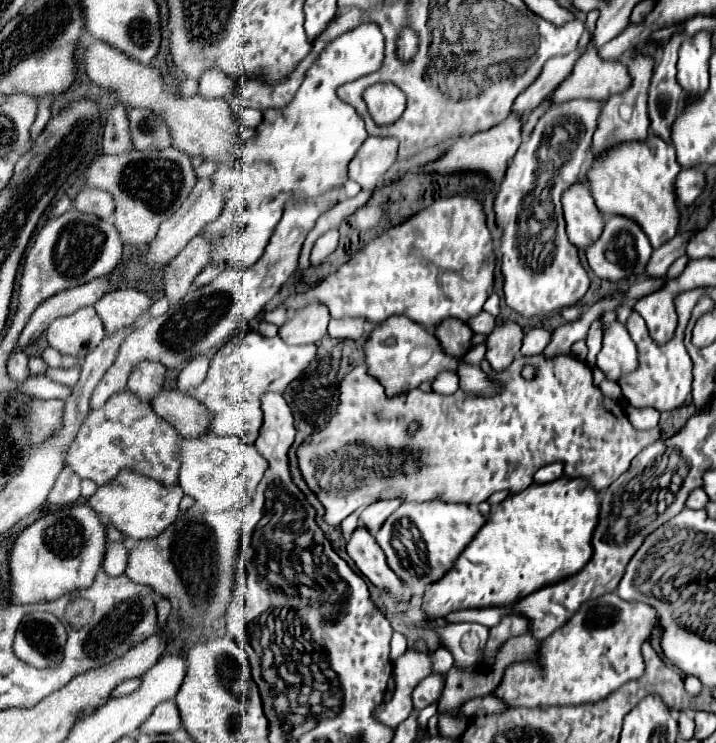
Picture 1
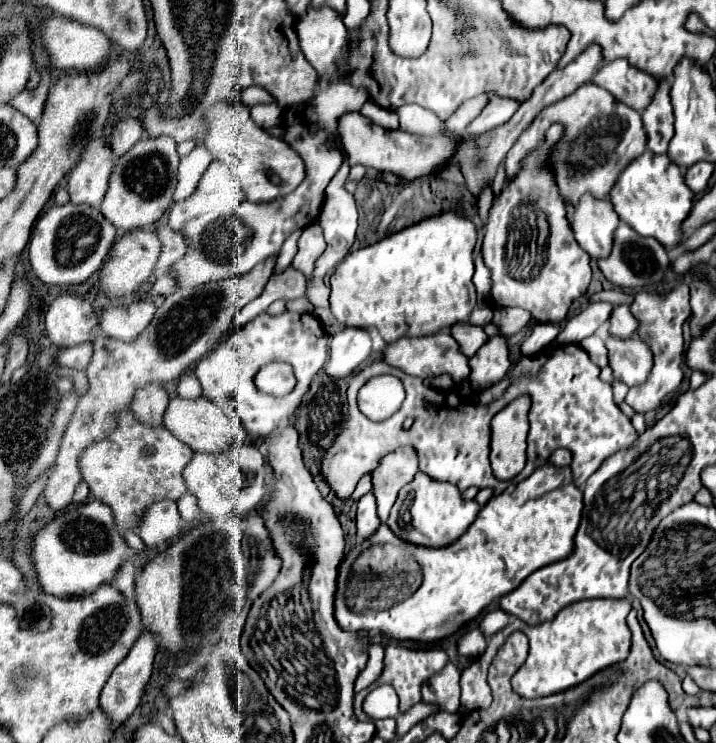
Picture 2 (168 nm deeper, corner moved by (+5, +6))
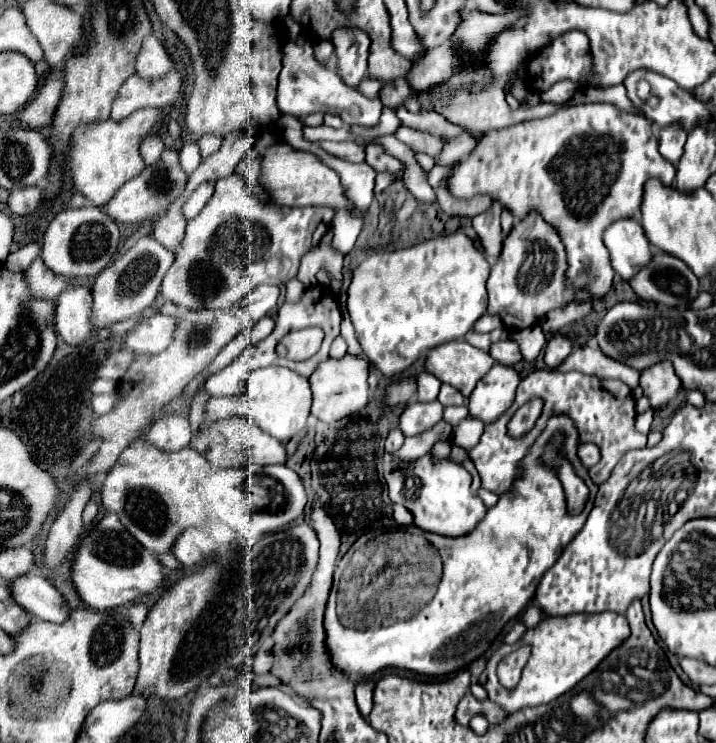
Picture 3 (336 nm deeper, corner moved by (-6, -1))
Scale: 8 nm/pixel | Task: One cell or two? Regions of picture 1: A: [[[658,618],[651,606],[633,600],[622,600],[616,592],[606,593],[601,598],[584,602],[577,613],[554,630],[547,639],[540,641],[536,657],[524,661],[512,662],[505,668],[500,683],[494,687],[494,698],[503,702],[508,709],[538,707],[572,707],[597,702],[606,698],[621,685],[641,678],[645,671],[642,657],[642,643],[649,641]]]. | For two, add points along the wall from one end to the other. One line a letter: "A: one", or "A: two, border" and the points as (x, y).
A: one

